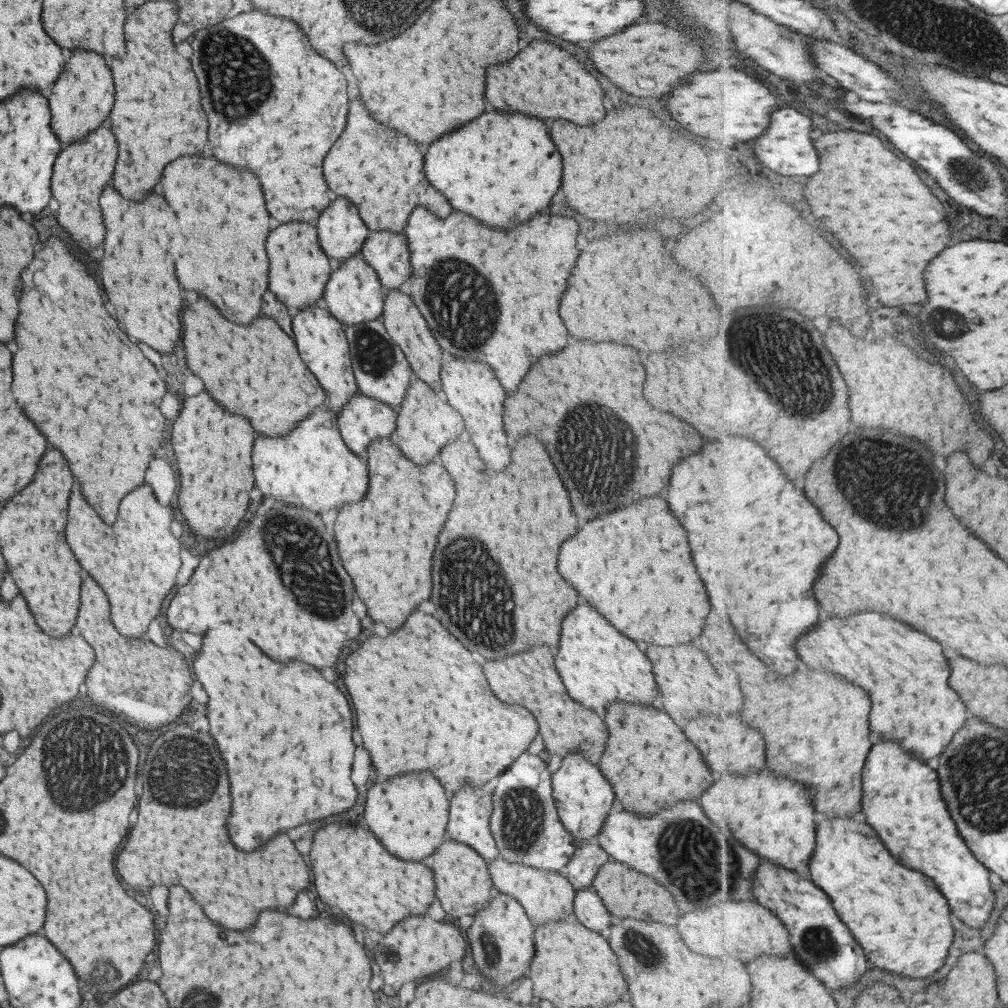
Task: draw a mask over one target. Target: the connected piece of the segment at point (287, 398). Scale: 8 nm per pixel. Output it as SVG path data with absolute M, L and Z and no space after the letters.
M200 298L184 310L184 348L188 368L202 378L216 402L248 418L260 434L286 436L326 398L318 379L300 360L294 342L272 318L256 318L250 328L242 328L224 320L212 302Z

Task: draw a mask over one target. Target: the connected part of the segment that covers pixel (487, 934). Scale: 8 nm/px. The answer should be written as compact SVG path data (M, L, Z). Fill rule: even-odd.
M494 891L489 906L474 914L467 936L476 968L500 988L524 976L534 958L534 928L528 915L517 900L501 892Z

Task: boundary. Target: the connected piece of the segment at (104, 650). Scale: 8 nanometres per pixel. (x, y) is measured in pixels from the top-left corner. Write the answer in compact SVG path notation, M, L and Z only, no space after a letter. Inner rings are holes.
M92 578L82 584L82 606L76 626L82 638L94 648L96 656L86 678L88 698L92 702L108 708L110 714L124 714L128 724L142 730L160 730L182 716L184 708L190 704L188 692L194 682L184 656L170 648L170 644L158 647L147 638L120 636L108 616L108 598Z

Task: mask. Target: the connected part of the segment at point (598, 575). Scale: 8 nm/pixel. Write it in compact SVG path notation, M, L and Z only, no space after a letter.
M658 496L646 498L584 524L576 536L562 544L558 570L560 576L576 592L580 592L580 596L584 596L586 602L592 604L616 630L626 632L626 636L638 644L686 644L702 634L706 614L710 612L706 604L708 594L690 558L686 530L670 514L668 504Z

